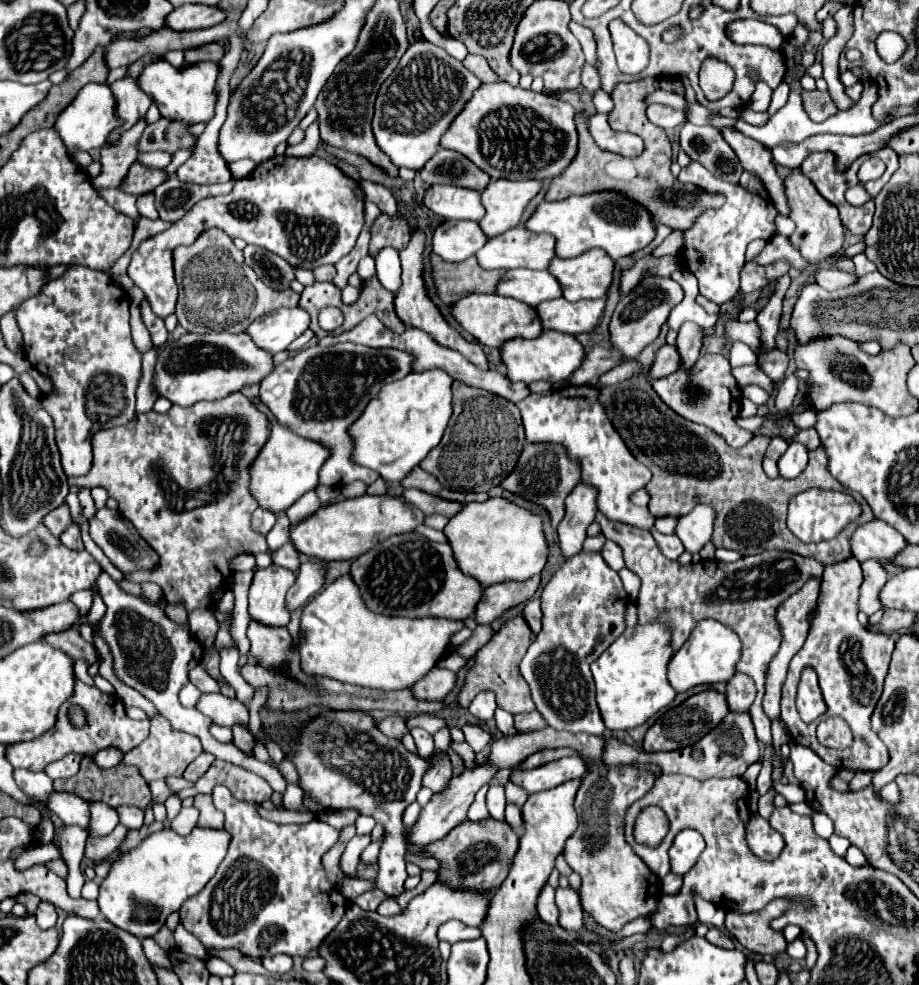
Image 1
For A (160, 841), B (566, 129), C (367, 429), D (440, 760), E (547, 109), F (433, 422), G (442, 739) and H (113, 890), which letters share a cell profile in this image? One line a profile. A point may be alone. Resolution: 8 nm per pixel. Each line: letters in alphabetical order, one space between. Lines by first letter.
A H
B E
C F
D
G

